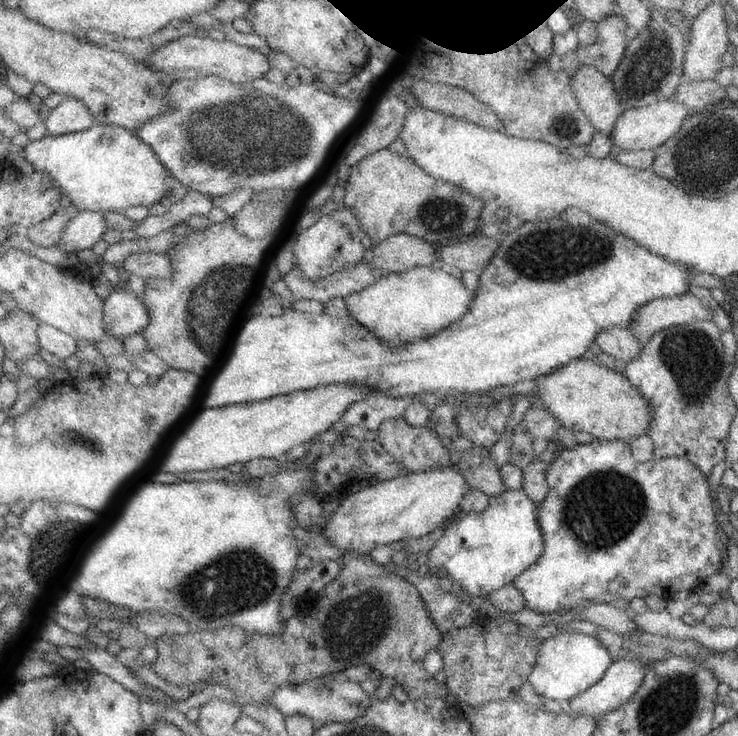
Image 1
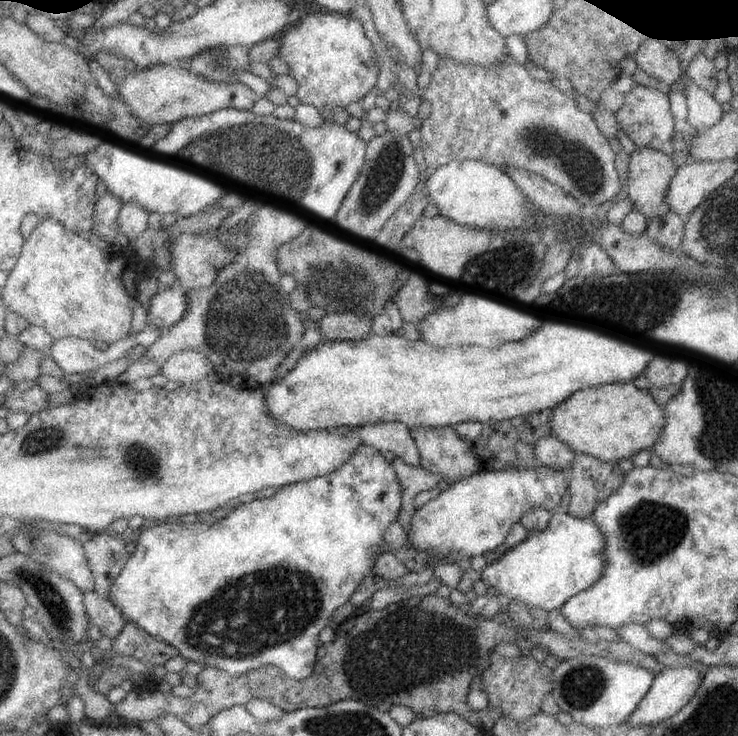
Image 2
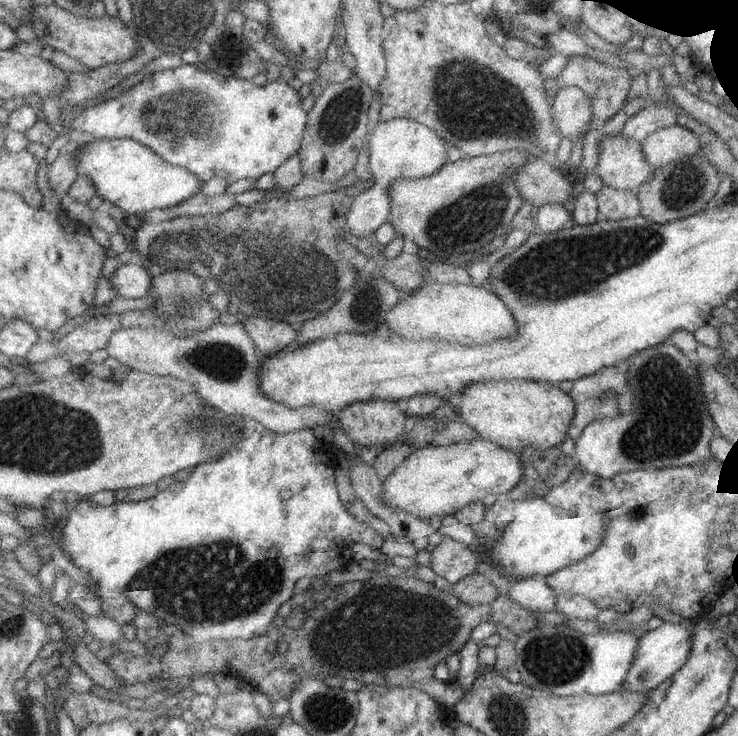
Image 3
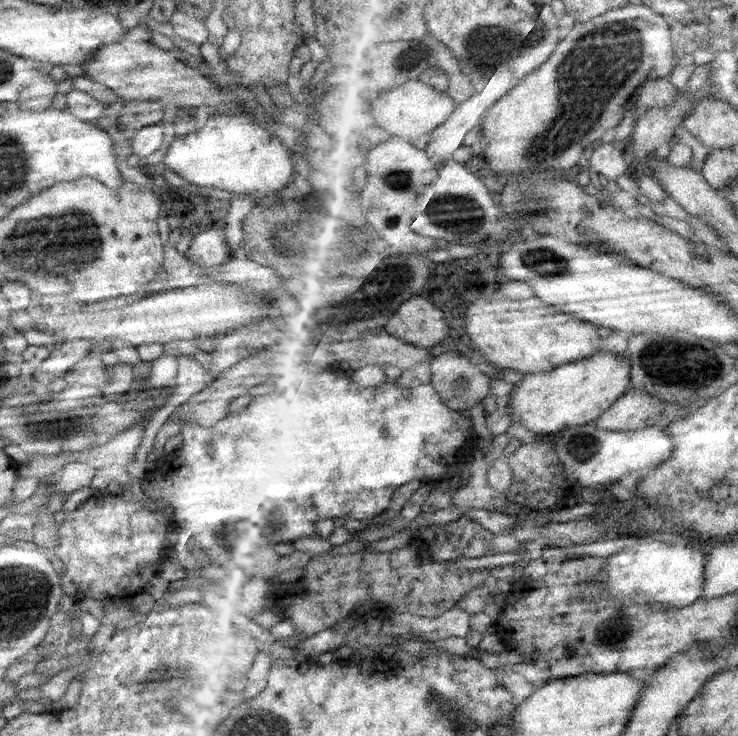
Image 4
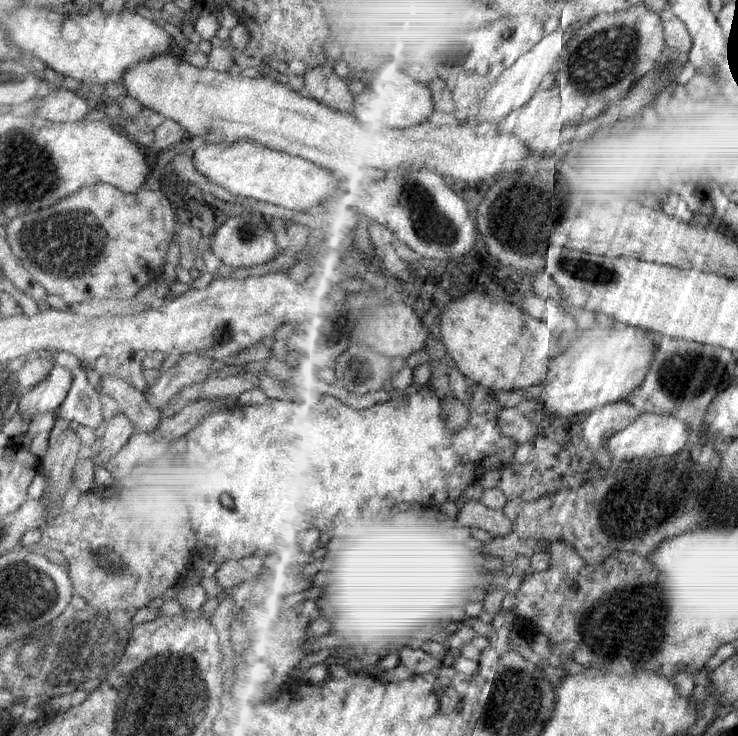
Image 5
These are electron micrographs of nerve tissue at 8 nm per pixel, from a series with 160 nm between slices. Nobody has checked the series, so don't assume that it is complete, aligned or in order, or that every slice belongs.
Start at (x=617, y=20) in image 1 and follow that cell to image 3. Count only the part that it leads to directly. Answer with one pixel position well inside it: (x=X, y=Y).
(x=606, y=87)

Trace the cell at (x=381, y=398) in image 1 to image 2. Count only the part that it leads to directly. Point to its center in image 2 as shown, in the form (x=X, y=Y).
(x=397, y=438)

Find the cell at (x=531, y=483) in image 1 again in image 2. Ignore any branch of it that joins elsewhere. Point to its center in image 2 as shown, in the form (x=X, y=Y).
(x=591, y=481)

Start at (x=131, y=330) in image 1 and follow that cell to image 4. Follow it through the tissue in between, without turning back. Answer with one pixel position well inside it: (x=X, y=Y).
(x=207, y=250)

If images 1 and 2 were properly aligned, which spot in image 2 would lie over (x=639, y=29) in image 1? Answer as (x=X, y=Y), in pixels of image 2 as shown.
(x=684, y=94)

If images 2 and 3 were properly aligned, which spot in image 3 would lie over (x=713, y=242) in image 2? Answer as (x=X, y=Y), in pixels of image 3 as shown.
(x=665, y=204)

